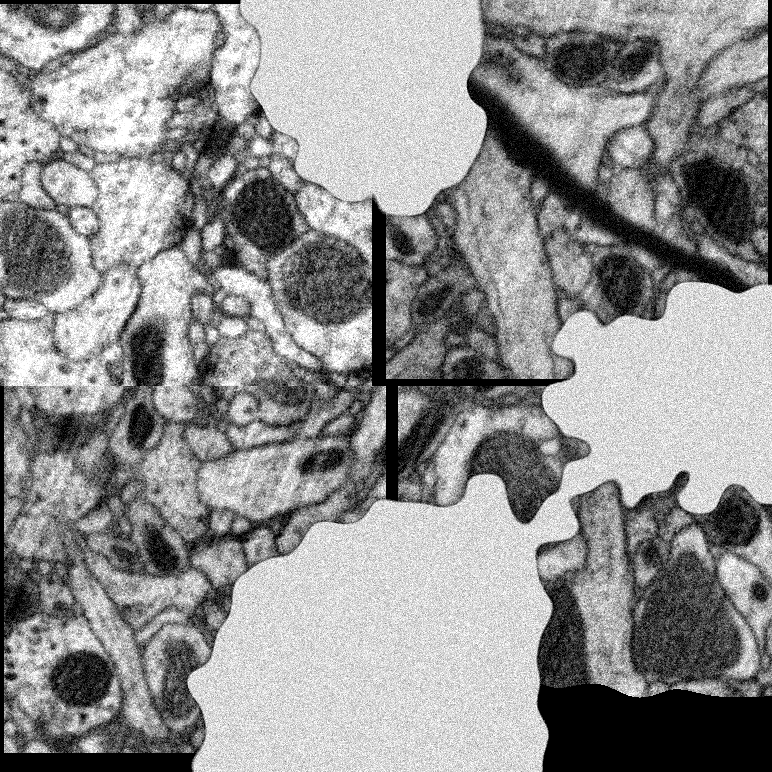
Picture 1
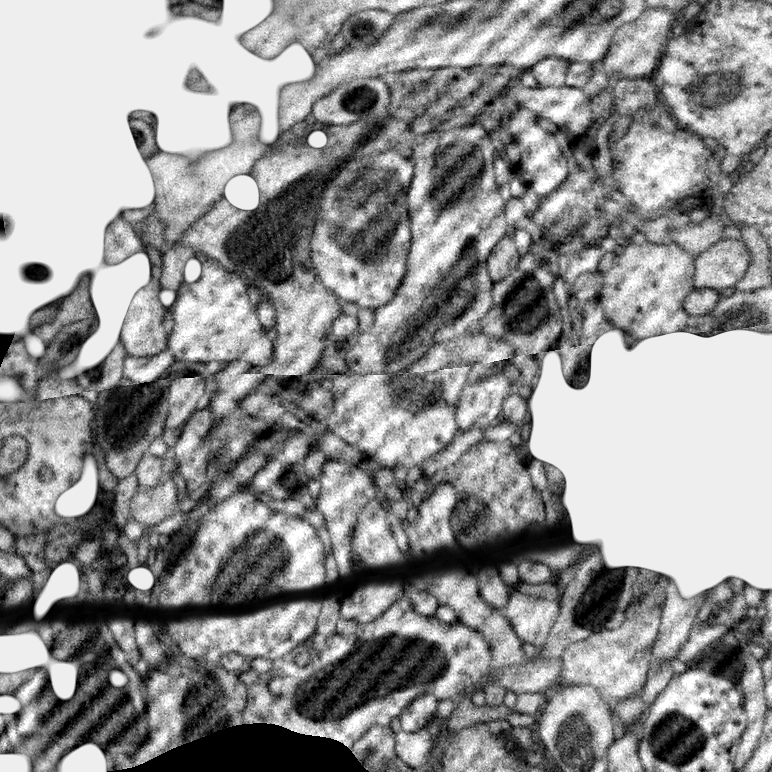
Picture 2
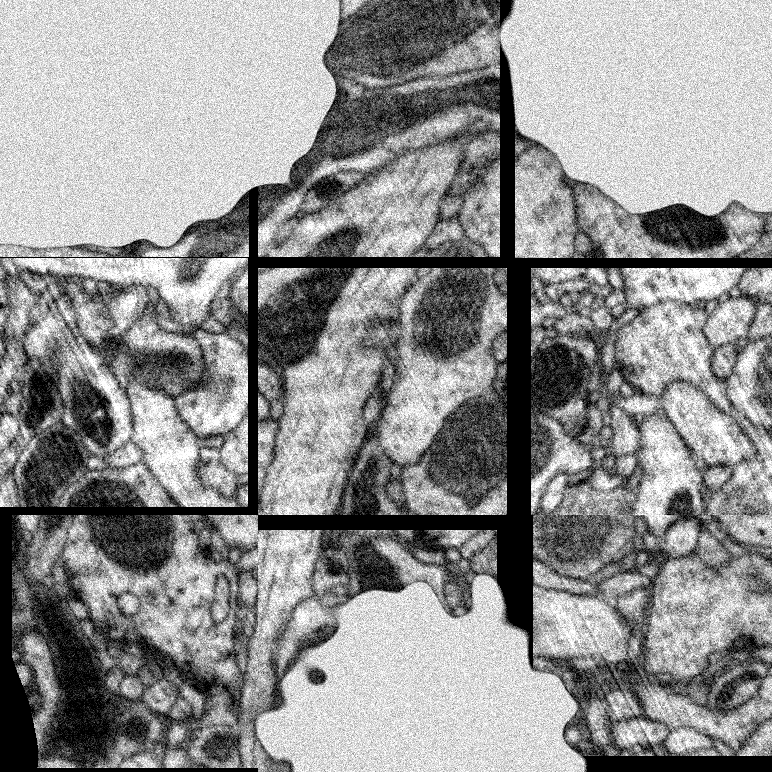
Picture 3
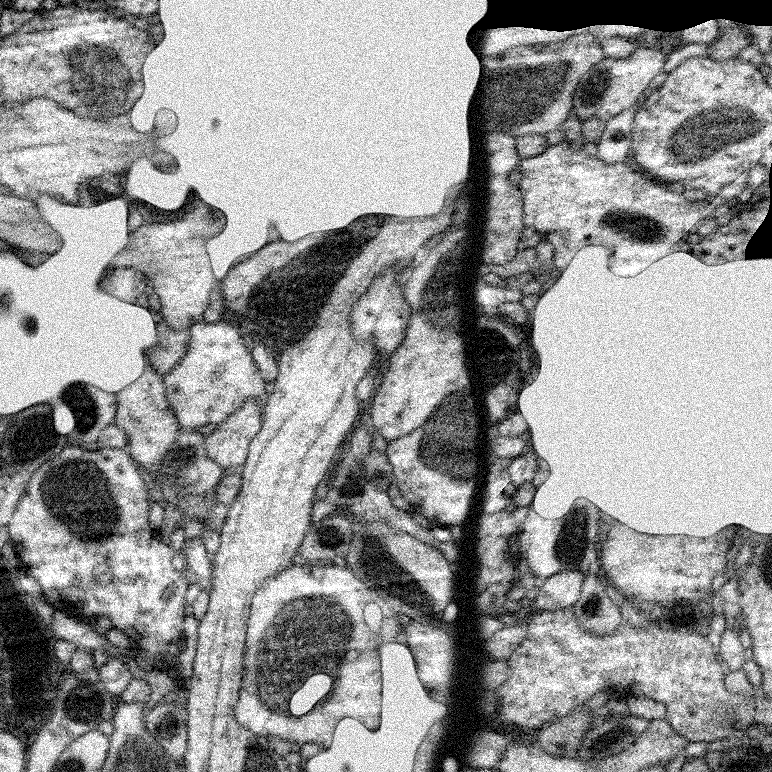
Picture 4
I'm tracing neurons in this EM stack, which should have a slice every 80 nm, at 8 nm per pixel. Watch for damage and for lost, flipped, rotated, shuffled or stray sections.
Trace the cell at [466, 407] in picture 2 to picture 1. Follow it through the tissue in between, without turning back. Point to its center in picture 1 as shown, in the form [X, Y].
[237, 281]

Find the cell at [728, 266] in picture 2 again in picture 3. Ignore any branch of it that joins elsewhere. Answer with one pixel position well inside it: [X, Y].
[731, 319]

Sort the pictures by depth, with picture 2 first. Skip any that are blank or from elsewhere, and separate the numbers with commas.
2, 1, 4, 3

